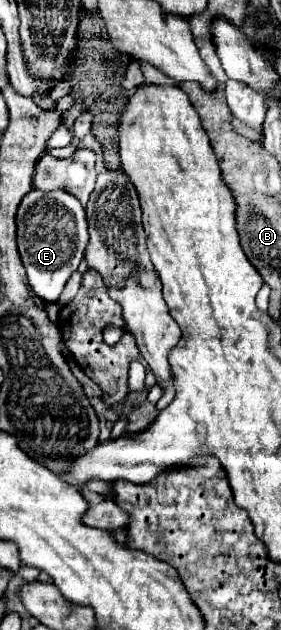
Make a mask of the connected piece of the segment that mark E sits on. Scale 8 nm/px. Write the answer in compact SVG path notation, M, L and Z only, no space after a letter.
M32 189L18 207L16 225L18 225L18 251L20 251L20 257L22 257L22 263L26 267L28 281L30 281L34 293L40 295L46 303L56 303L64 285L66 285L66 281L78 269L78 265L84 257L84 251L88 247L90 237L88 237L88 223L86 223L84 207L76 201L76 197L72 197L64 191L44 193L44 191Z

